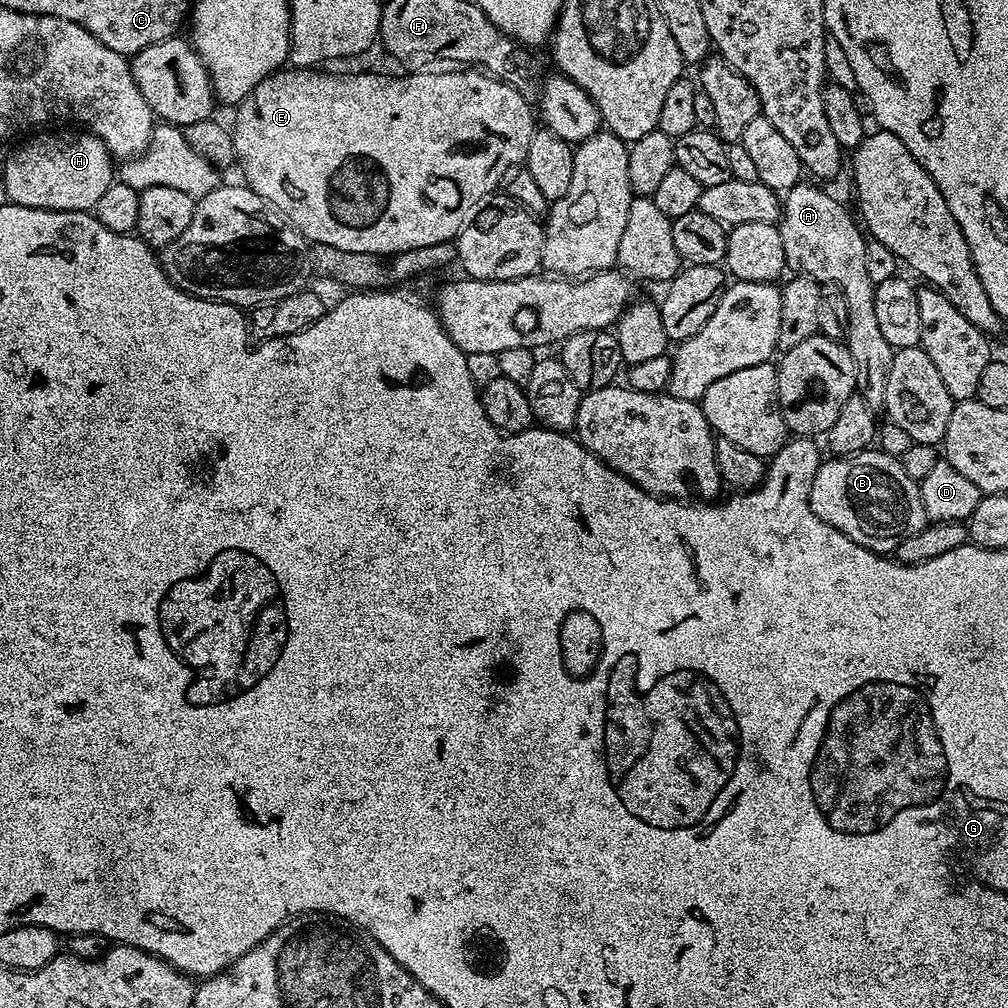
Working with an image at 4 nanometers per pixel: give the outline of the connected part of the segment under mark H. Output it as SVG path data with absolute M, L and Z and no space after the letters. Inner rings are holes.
M76 130L73 136L35 136L33 135L31 138L28 138L33 138L33 140L28 140L21 148L14 149L4 160L2 182L6 186L6 194L9 201L18 206L30 206L31 208L41 208L42 210L50 210L51 212L92 212L95 209L98 198L102 198L102 194L106 194L108 187L114 183L114 157L108 153L107 146L87 130Z

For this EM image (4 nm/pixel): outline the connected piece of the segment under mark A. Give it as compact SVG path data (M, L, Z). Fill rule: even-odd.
M801 182L783 197L782 215L778 221L778 227L782 234L782 250L789 269L800 274L807 274L814 280L820 281L821 285L836 284L846 294L846 306L848 307L848 329L844 340L850 350L850 358L854 358L854 370L856 371L856 392L868 403L873 410L883 409L886 398L886 378L890 374L890 362L892 361L893 349L886 338L882 338L882 330L878 327L878 317L874 311L874 294L876 284L868 273L868 244L861 225L852 221L852 216L831 196L823 192L815 183Z

